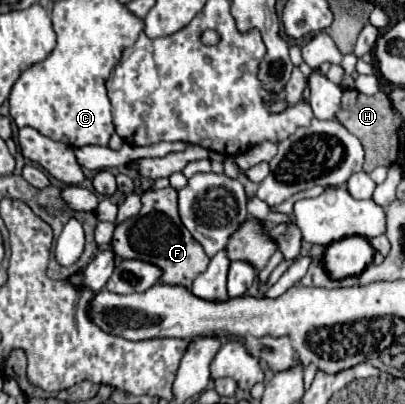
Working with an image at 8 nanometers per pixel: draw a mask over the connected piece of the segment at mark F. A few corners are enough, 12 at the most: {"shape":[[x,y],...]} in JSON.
{"shape":[[172,186],[142,194],[116,226],[120,258],[158,264],[192,286],[210,262],[182,226]]}

